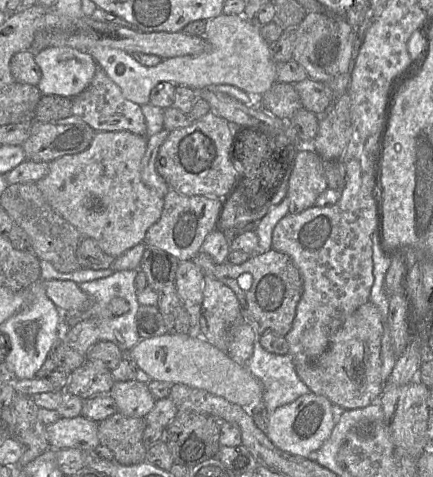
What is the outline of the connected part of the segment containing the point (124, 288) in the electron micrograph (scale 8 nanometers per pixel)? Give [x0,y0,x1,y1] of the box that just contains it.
[78,270,139,322]

